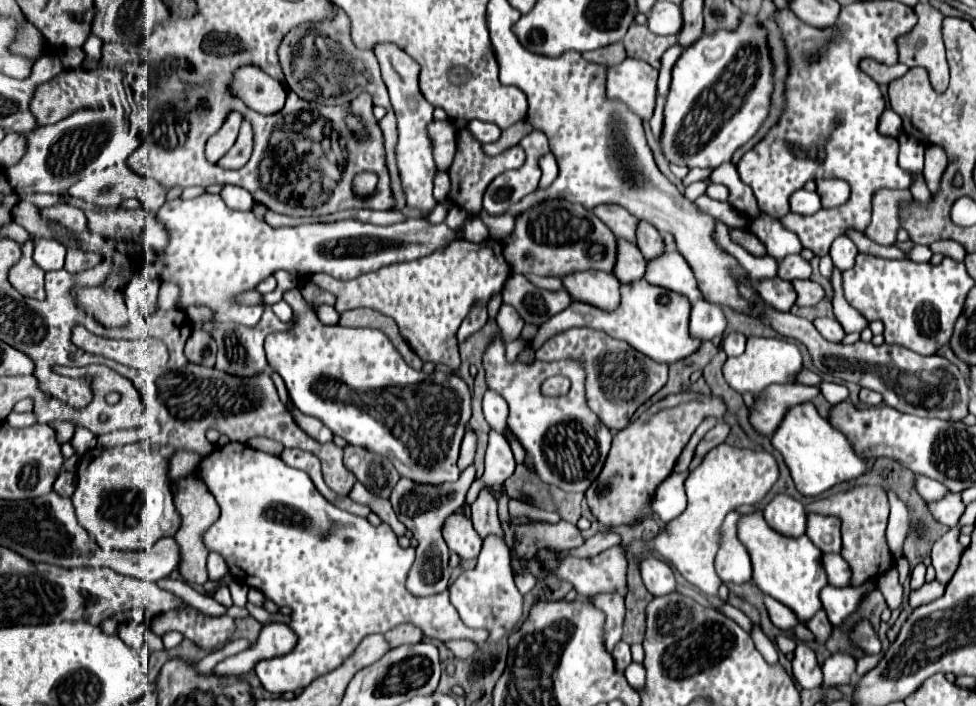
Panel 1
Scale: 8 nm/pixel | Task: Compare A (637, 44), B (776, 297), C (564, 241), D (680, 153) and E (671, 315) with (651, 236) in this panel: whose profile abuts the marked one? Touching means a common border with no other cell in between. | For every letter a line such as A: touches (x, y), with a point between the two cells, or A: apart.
A: apart
B: apart
C: touches (641, 252)
D: apart
E: apart

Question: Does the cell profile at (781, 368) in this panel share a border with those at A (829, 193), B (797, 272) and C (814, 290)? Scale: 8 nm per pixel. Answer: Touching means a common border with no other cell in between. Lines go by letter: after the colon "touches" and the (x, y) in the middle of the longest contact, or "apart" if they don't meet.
A: apart
B: apart
C: apart

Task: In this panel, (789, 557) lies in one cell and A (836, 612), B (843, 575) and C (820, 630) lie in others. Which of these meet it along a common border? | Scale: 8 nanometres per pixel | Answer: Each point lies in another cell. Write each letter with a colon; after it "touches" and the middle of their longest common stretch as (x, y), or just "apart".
A: touches (819, 596)
B: touches (824, 569)
C: touches (813, 615)

